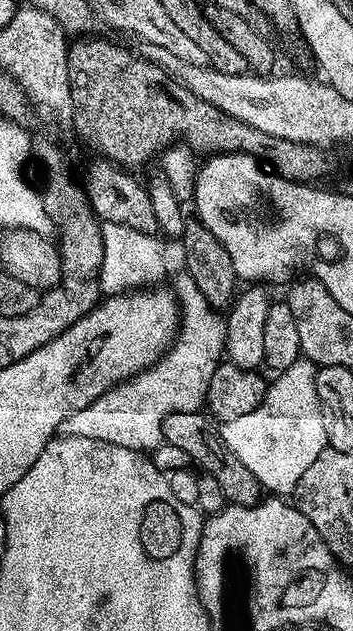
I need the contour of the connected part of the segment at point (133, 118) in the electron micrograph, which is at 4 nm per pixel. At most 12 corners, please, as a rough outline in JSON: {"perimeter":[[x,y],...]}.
{"perimeter":[[115,41],[70,46],[73,120],[120,167],[180,139],[302,182],[305,146],[247,126]]}

